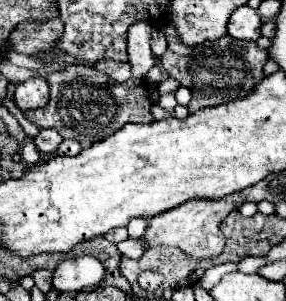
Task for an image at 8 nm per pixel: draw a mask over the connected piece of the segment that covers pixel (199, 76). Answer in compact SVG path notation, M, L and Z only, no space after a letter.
M167 16L167 26L163 26L167 36L167 52L161 56L161 64L165 72L175 78L181 86L187 86L193 94L189 102L189 112L197 112L201 108L211 108L223 102L233 102L245 98L253 92L253 88L265 78L263 66L269 60L269 52L259 48L257 42L237 42L235 38L223 36L217 42L203 42L201 46L185 46L181 38L177 38L175 26Z

